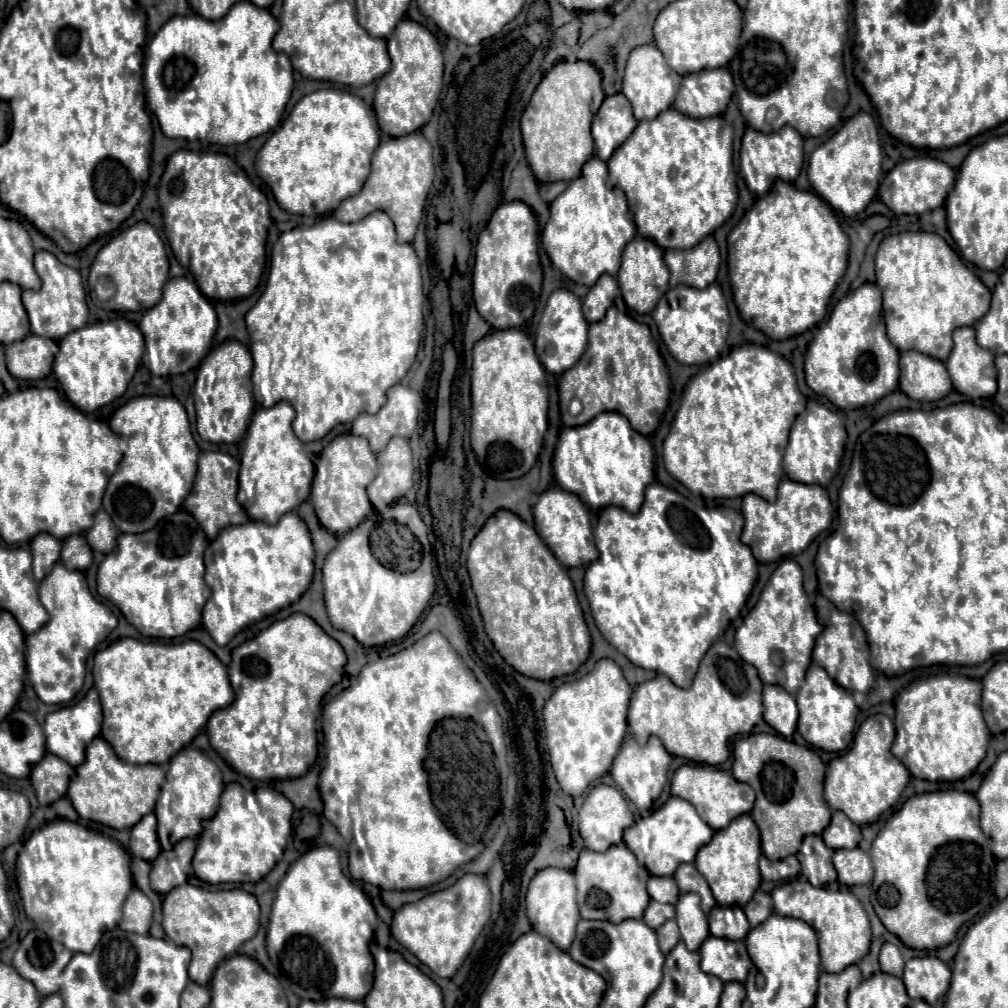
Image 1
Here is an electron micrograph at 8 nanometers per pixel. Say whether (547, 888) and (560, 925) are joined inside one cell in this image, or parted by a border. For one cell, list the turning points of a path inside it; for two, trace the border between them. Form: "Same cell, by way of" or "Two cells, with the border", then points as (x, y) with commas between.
Same cell, by way of (555, 924)

